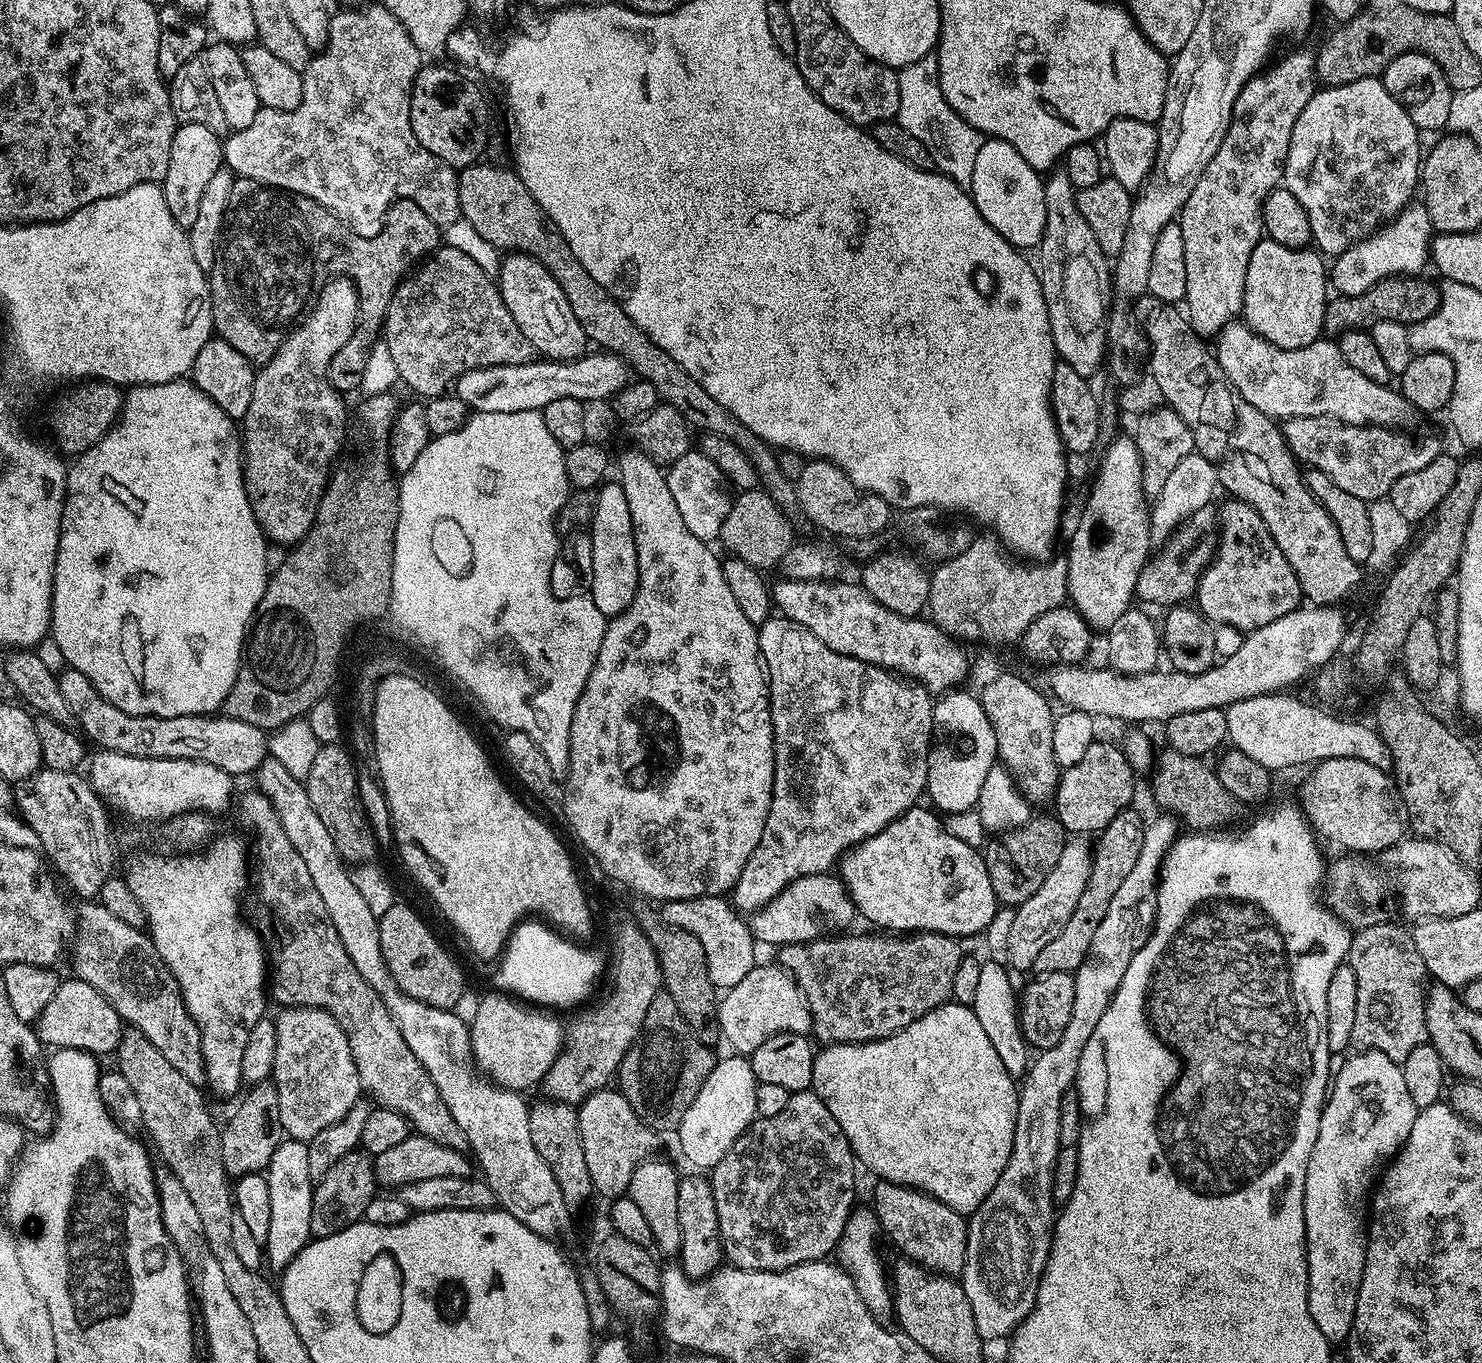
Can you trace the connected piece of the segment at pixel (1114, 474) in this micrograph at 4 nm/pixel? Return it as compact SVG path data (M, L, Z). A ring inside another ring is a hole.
M1131 435L1116 436L1108 444L1108 449L1104 452L1104 457L1100 460L1100 469L1096 472L1096 477L1092 480L1092 489L1088 492L1088 497L1084 500L1084 509L1080 512L1080 521L1076 524L1076 529L1072 532L1072 541L1068 544L1068 553L1066 559L1068 561L1068 600L1071 607L1075 608L1078 615L1088 623L1088 627L1093 630L1107 630L1114 626L1114 622L1118 622L1118 618L1122 618L1122 614L1126 614L1128 608L1133 607L1134 597L1136 595L1136 583L1138 582L1138 574L1142 574L1144 565L1150 559L1150 553L1154 548L1152 538L1152 529L1150 527L1150 512L1146 507L1146 497L1142 490L1142 458L1138 454L1138 446L1135 439Z

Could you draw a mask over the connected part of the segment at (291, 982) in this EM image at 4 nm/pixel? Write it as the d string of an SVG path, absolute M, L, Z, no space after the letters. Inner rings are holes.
M258 790L251 791L246 793L240 800L240 820L256 835L256 856L254 852L254 888L256 884L256 897L252 900L253 917L251 916L251 919L254 921L256 931L260 933L261 937L266 938L266 951L270 961L271 999L273 996L280 1003L278 1004L280 1006L296 1005L306 1008L323 1008L328 1011L341 1024L346 1038L349 1039L350 1051L354 1058L354 1065L357 1066L358 1078L361 1079L363 1091L367 1095L369 1092L376 1099L375 1103L379 1107L398 1110L398 1114L402 1114L408 1120L413 1133L428 1137L432 1141L441 1142L441 1144L450 1146L452 1149L463 1151L467 1147L467 1144L465 1142L465 1135L462 1134L462 1130L458 1127L458 1122L454 1122L454 1118L450 1114L446 1102L442 1102L442 1094L438 1094L438 1086L434 1086L434 1082L430 1082L430 1074L426 1074L422 1062L418 1062L418 1058L414 1058L414 1050L410 1050L410 1046L406 1046L406 1038L402 1036L402 1030L394 1022L394 1018L390 1014L390 1010L382 1002L382 998L368 985L366 978L362 978L362 974L358 974L354 962L350 960L350 954L346 952L346 946L342 944L342 938L338 938L338 930L334 930L334 922L330 922L330 914L326 914L326 906L322 903L322 897L319 896L318 889L314 887L314 878L310 878L310 870L306 867L306 862L302 859L302 854L298 854L298 850L294 850L294 845L290 843L290 838L286 838L286 830L282 830L282 822L278 822L278 814L274 810L274 806L270 806L270 802Z

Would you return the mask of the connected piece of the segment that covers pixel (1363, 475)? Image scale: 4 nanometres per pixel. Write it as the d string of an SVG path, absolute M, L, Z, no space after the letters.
M1311 416L1310 418L1290 418L1283 421L1282 429L1285 442L1301 465L1316 469L1326 474L1354 498L1369 502L1387 497L1390 486L1402 478L1402 474L1414 474L1414 470L1422 470L1442 454L1440 440L1436 436L1420 436L1412 441L1407 431L1394 428L1379 428L1373 424L1344 424L1333 420L1331 416Z

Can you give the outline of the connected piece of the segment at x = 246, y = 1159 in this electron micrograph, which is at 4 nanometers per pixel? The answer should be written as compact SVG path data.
M263 1080L251 1085L247 1091L239 1097L240 1105L233 1110L232 1117L225 1124L223 1122L219 1129L222 1166L229 1178L239 1178L255 1172L263 1173L274 1150L286 1136L282 1122L279 1121L278 1090L273 1081Z

